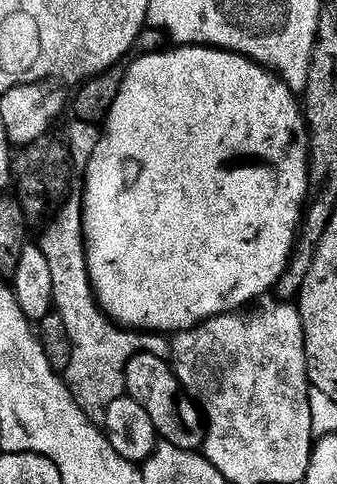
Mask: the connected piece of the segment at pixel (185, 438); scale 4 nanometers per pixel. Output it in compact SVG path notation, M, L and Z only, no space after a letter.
M143 352L135 354L126 368L126 394L150 412L163 441L183 450L199 451L203 447L206 422L201 407L181 390L180 381L163 357Z

